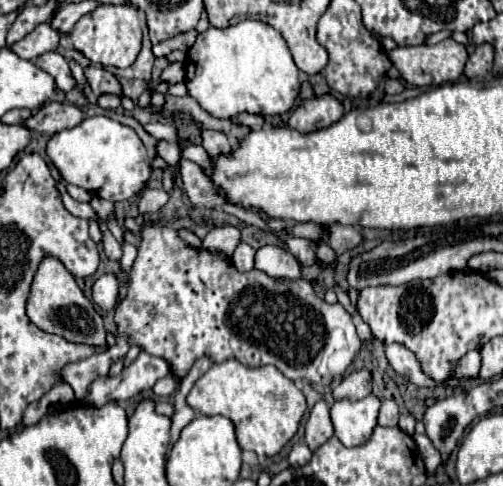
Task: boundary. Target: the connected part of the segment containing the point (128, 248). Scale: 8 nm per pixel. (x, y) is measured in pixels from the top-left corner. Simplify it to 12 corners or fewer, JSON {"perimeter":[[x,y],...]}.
{"perimeter":[[121,244],[123,248],[121,266],[123,270],[129,270],[137,248],[127,244]]}

